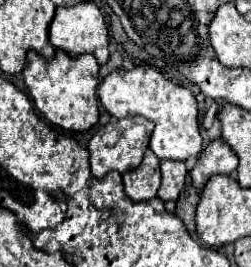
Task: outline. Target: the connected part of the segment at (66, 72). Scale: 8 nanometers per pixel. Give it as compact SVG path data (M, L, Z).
M35 51L27 55L27 67L23 69L25 85L29 87L29 95L35 107L57 127L65 131L89 131L99 121L99 63L93 55L79 55L79 59L71 59L63 55L65 51L57 51L51 61L45 61Z

